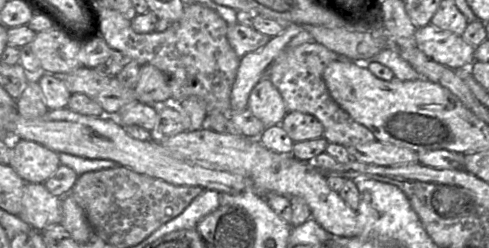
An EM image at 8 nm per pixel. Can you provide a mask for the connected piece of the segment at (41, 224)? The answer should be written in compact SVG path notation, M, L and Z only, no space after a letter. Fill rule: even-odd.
M26 183L23 190L23 210L18 217L33 229L41 231L44 228L61 224L62 198L51 194L44 184Z

